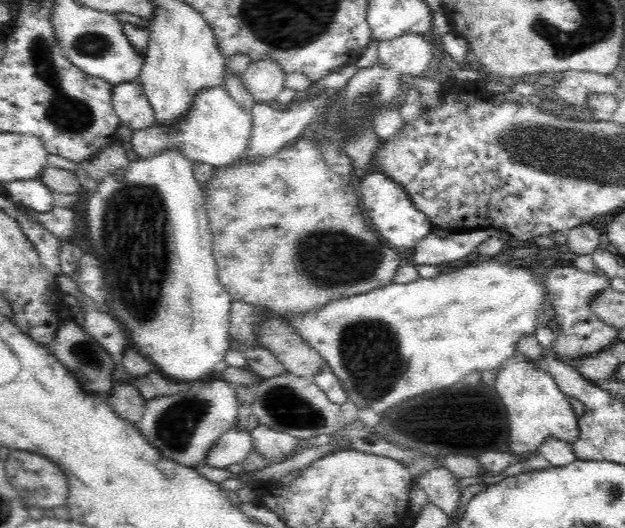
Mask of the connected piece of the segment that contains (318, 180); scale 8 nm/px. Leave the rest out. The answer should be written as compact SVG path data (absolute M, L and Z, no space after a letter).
M300 138L288 147L282 147L272 157L262 157L262 159L250 159L246 163L241 160L234 161L226 165L226 169L217 170L215 177L210 179L208 189L204 193L205 209L209 219L209 226L214 238L212 249L216 264L218 264L218 278L220 283L226 288L233 301L242 301L254 305L254 307L263 307L270 309L278 316L298 316L311 312L318 312L326 305L335 300L358 296L362 293L368 293L371 289L381 288L382 286L393 283L393 277L396 275L400 265L400 255L392 248L382 247L378 237L370 230L368 223L360 206L360 199L356 196L356 190L352 187L349 177L336 174L328 168L324 156L317 145L317 139Z

